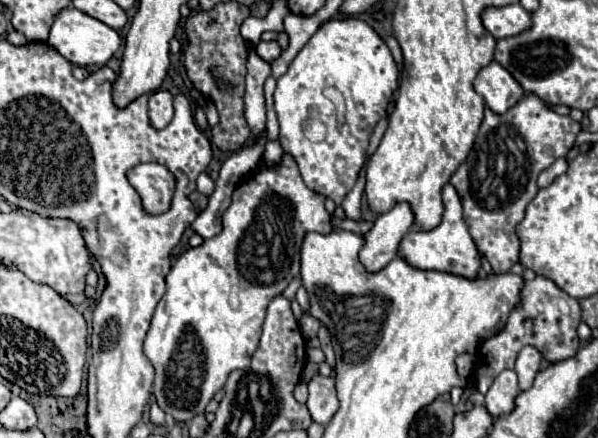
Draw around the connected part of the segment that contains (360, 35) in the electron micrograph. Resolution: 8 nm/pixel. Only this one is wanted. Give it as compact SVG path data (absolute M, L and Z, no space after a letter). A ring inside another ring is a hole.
M357 17L331 19L323 23L291 61L287 73L277 79L273 109L279 121L279 143L283 151L289 153L299 165L301 177L307 187L335 201L339 217L343 217L341 201L351 191L359 177L359 171L365 165L373 129L379 119L387 115L387 105L397 87L399 69L389 47L363 19ZM325 87L335 87L345 97L347 121L341 129L337 127L335 105L323 95ZM307 121L319 121L325 125L323 141L311 141L305 137ZM337 157L343 157L347 161L345 173L335 171Z

